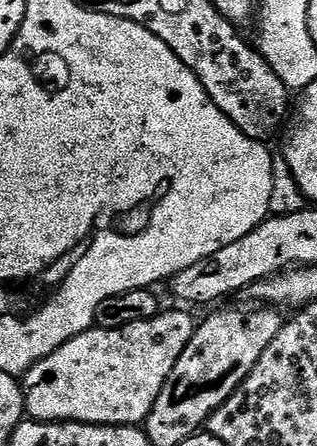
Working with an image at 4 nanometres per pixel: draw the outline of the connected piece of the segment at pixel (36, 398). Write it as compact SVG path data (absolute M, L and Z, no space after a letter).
M174 309L171 313L159 312L149 321L132 322L119 329L104 330L97 327L76 335L59 349L40 359L21 378L22 394L26 400L26 413L35 421L79 421L89 425L137 425L141 426L160 395L160 387L172 375L176 359L184 355L188 339L196 328L195 318Z

